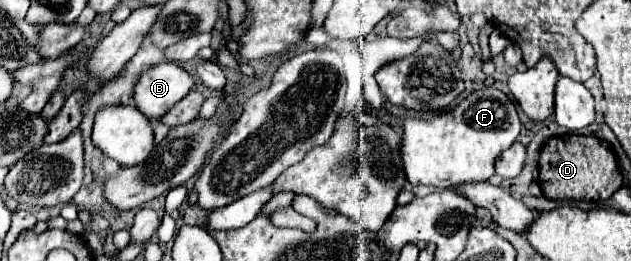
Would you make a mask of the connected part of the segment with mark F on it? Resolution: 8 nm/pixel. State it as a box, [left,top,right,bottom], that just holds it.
[401,87,521,189]

